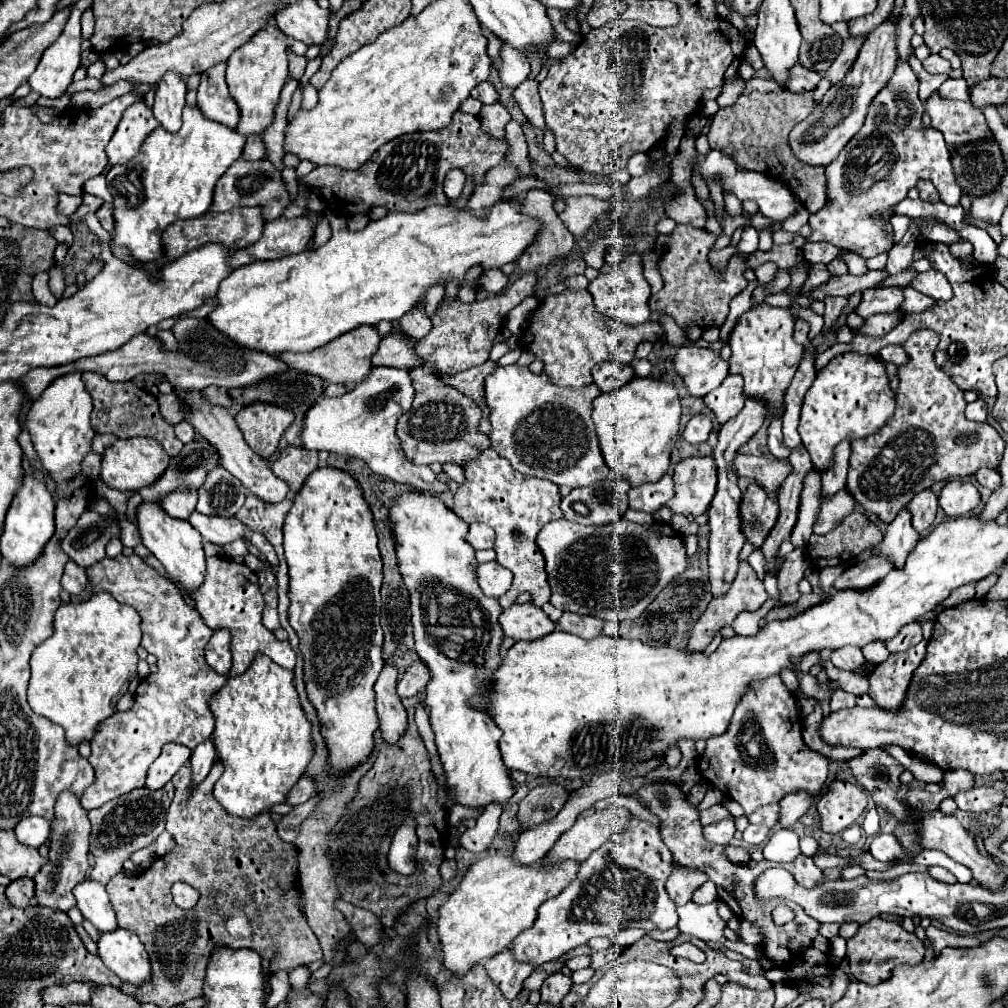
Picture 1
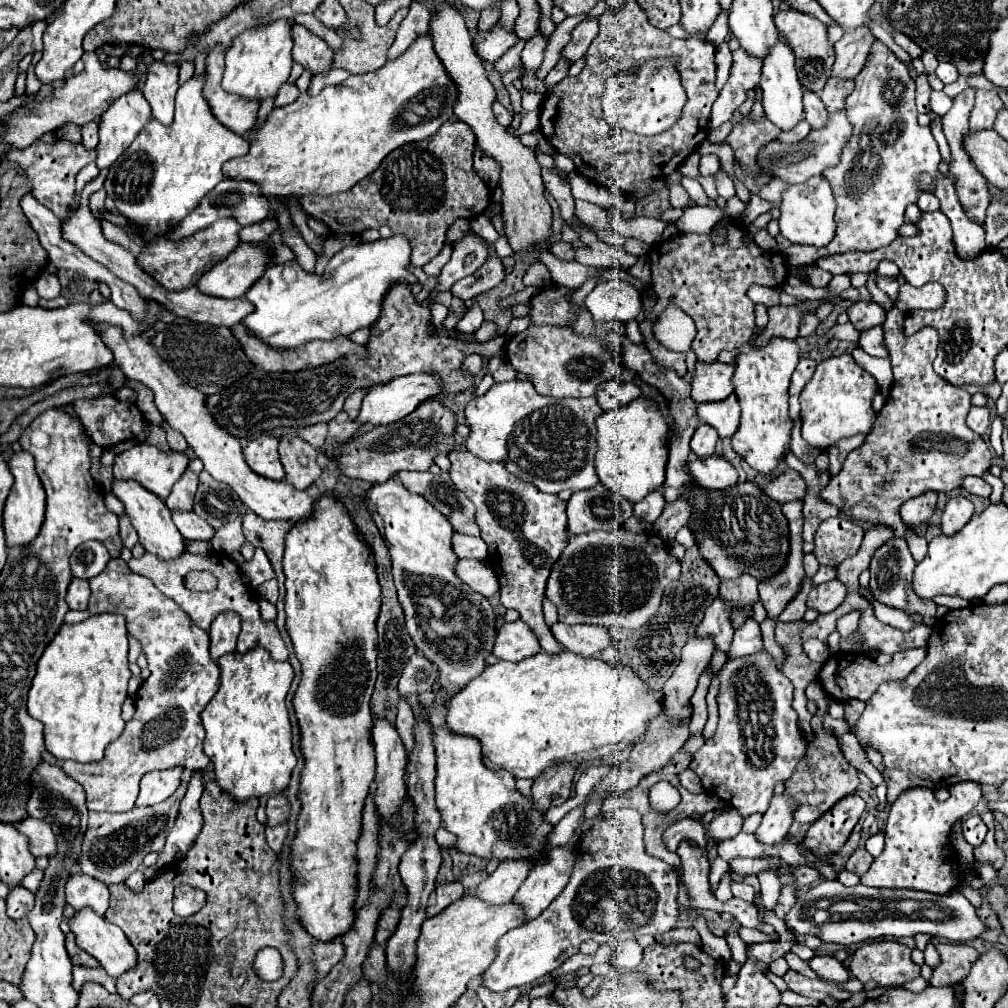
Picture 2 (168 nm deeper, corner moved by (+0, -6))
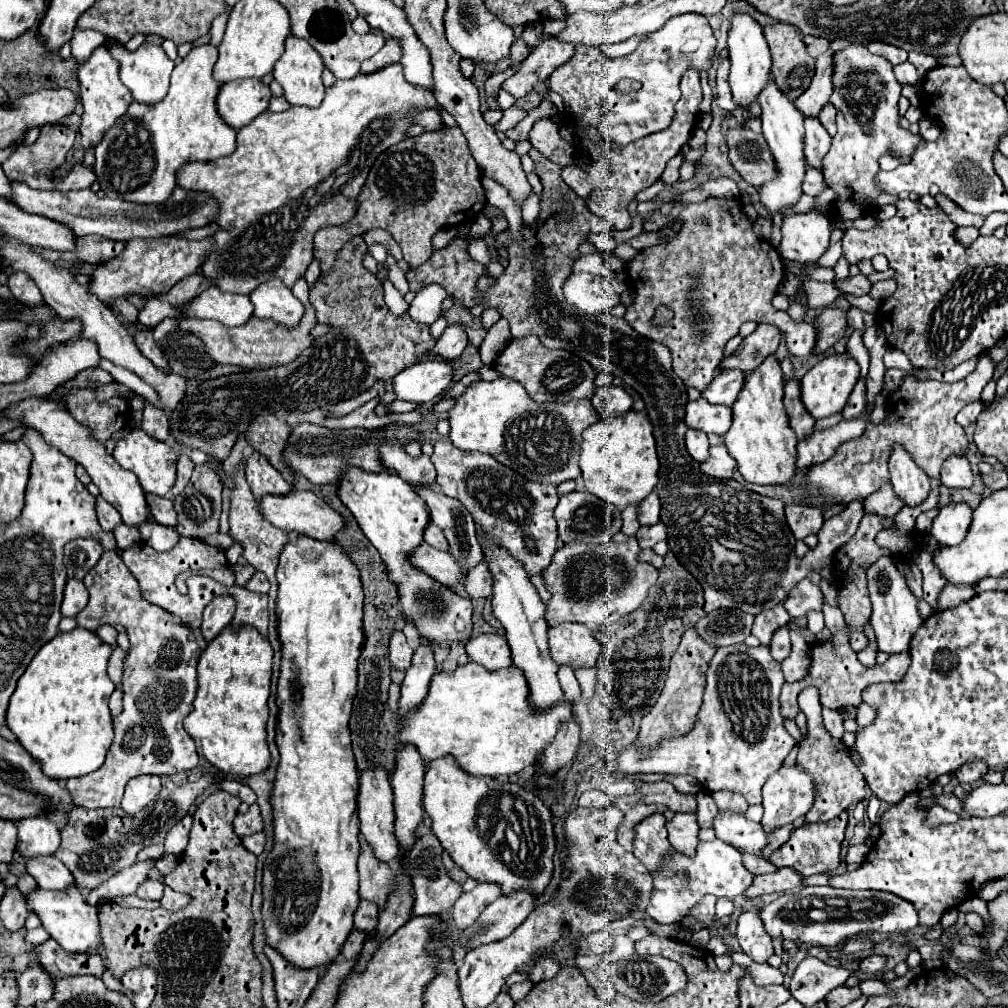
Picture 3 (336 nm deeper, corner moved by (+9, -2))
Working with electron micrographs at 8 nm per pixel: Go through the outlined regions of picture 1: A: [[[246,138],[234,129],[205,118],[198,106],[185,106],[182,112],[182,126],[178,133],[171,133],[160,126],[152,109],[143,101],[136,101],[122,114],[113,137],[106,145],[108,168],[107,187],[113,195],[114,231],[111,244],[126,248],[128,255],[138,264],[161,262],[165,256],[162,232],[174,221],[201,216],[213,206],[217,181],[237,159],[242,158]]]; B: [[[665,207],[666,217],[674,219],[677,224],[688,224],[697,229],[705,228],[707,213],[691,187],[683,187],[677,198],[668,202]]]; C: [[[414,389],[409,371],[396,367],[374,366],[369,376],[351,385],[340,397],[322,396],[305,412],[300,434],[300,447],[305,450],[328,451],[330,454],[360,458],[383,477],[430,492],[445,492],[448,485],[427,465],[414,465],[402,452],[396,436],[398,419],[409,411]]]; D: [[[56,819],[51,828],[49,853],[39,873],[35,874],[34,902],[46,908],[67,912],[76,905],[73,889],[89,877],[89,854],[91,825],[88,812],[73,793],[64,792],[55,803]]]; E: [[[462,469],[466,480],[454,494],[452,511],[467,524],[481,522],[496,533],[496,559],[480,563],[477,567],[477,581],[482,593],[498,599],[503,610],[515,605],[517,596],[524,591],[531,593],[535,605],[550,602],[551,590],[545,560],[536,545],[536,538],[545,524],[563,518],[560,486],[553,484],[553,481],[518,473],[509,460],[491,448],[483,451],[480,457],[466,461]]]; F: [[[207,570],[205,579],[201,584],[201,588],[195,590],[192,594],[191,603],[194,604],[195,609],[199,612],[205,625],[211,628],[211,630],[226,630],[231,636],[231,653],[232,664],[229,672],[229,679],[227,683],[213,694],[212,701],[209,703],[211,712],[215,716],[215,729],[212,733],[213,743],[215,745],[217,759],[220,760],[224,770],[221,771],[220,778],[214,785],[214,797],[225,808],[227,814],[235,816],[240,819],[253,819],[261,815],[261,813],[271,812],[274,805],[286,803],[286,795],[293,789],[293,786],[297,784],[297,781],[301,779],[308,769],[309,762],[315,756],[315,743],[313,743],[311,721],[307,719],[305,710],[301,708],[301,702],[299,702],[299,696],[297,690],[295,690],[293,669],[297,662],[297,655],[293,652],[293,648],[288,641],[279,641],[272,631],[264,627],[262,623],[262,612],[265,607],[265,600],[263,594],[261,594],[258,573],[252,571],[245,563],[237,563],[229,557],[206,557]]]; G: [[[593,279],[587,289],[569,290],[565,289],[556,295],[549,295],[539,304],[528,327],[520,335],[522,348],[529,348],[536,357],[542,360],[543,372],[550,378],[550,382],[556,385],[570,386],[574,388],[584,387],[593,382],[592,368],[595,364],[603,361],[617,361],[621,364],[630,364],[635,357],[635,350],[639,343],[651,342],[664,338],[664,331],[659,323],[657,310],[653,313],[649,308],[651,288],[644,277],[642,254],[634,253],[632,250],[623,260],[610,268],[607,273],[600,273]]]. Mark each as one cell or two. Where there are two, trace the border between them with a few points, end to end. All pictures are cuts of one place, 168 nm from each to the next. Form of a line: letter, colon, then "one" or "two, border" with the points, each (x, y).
A: two, border (160, 126), (155, 128), (144, 139), (136, 154), (128, 161), (112, 164), (109, 167)
B: one
C: one
D: one
E: two, border (494, 561), (504, 566), (512, 574), (509, 588), (503, 595), (497, 598)
F: two, border (292, 670), (280, 666), (264, 653), (259, 652), (252, 663), (240, 675), (229, 676)
G: two, border (587, 288), (592, 297), (594, 307), (602, 314), (631, 325), (642, 324), (648, 321)

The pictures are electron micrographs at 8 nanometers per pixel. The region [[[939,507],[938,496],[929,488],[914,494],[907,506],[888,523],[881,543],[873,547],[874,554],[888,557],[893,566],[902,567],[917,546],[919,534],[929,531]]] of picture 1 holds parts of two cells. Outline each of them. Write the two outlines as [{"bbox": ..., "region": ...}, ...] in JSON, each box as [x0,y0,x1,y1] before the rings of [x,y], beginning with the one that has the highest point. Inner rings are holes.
[{"bbox":[906,488,940,534],"region":[[[928,488],[914,494],[913,499],[906,507],[910,511],[912,527],[920,534],[923,531],[929,531],[940,505],[938,504],[938,496]]]},{"bbox":[874,507,919,568],"region":[[[908,507],[900,509],[895,519],[888,523],[881,543],[874,546],[874,554],[888,557],[893,566],[900,568],[912,549],[917,546],[919,533],[912,527]]]}]

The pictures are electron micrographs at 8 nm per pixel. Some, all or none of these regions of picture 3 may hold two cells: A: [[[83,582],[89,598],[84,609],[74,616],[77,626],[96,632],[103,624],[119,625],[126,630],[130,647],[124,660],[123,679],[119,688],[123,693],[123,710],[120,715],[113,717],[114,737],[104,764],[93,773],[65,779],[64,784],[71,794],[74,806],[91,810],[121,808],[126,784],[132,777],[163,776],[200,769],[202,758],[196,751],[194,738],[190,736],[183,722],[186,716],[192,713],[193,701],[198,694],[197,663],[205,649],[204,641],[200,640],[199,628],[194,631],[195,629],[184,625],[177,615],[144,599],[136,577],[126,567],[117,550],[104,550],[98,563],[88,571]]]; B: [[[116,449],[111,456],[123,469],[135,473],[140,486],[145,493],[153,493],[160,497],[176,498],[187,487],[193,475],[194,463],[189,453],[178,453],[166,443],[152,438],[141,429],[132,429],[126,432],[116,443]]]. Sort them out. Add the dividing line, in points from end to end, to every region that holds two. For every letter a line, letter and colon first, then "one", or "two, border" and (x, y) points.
A: one
B: two, border (179, 453), (176, 459), (175, 481), (169, 491), (170, 496)

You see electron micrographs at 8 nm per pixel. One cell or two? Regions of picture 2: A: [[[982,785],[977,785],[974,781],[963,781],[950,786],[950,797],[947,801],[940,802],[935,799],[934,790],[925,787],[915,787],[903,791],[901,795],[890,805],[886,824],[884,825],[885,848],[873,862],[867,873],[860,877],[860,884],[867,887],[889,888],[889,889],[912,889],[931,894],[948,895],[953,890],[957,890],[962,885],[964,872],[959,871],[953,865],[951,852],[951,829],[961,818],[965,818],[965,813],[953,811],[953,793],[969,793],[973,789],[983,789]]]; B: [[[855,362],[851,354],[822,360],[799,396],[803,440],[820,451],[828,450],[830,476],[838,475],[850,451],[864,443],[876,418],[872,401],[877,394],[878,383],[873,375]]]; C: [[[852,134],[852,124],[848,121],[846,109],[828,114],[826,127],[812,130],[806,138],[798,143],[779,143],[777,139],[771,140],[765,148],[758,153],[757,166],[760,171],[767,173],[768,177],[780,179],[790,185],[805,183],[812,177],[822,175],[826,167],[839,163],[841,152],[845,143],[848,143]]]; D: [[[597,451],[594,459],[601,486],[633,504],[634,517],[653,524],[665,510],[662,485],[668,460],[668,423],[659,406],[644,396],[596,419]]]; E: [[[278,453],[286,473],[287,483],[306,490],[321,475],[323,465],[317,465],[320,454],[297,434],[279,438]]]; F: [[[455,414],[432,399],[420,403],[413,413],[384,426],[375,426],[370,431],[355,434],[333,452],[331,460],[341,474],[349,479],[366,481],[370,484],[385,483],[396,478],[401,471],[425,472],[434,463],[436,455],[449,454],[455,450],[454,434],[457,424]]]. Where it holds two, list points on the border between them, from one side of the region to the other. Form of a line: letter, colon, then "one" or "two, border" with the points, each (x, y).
A: one
B: two, border (865, 434), (857, 433), (843, 437), (828, 449)
C: one
D: two, border (660, 489), (653, 490), (640, 501), (633, 504)
E: one
F: one

